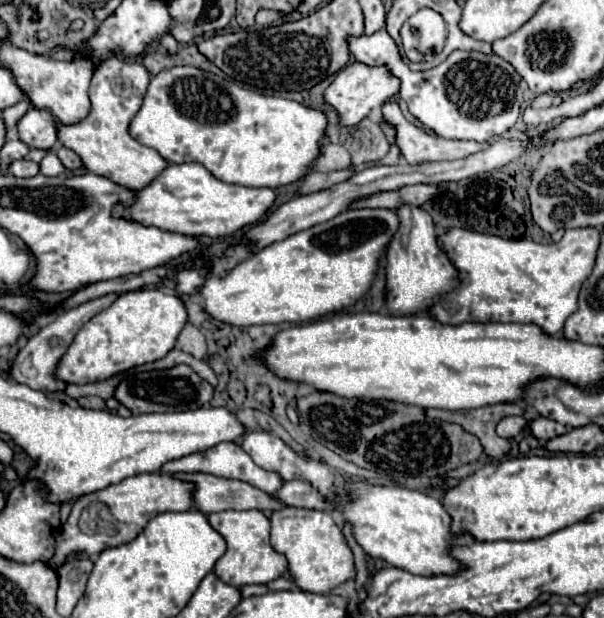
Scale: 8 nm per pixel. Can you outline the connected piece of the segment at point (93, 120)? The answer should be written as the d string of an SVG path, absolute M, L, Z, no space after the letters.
M109 58L97 64L91 90L89 90L91 114L79 124L71 124L71 126L61 124L57 134L59 142L65 148L71 148L81 156L83 166L89 172L99 176L105 174L105 178L137 192L143 190L143 186L147 186L147 182L151 182L155 174L161 174L169 166L169 162L161 158L157 150L139 144L129 134L129 124L143 104L143 96L147 92L149 82L151 82L151 74L143 64L135 60Z

